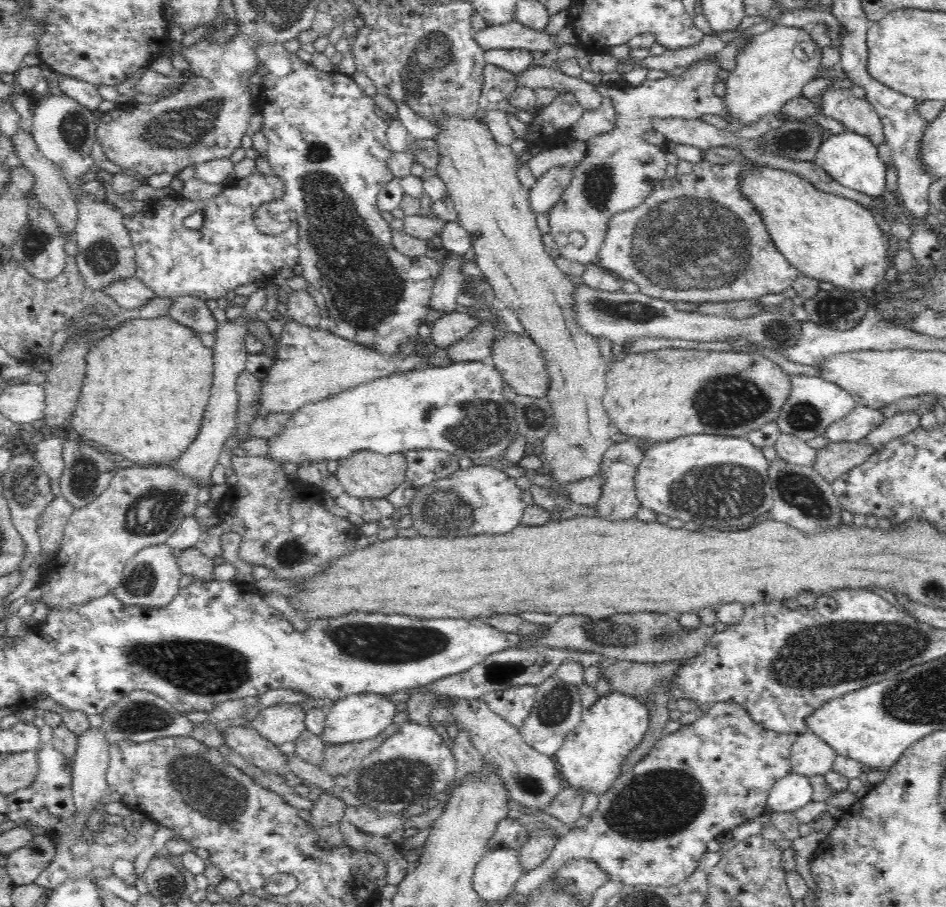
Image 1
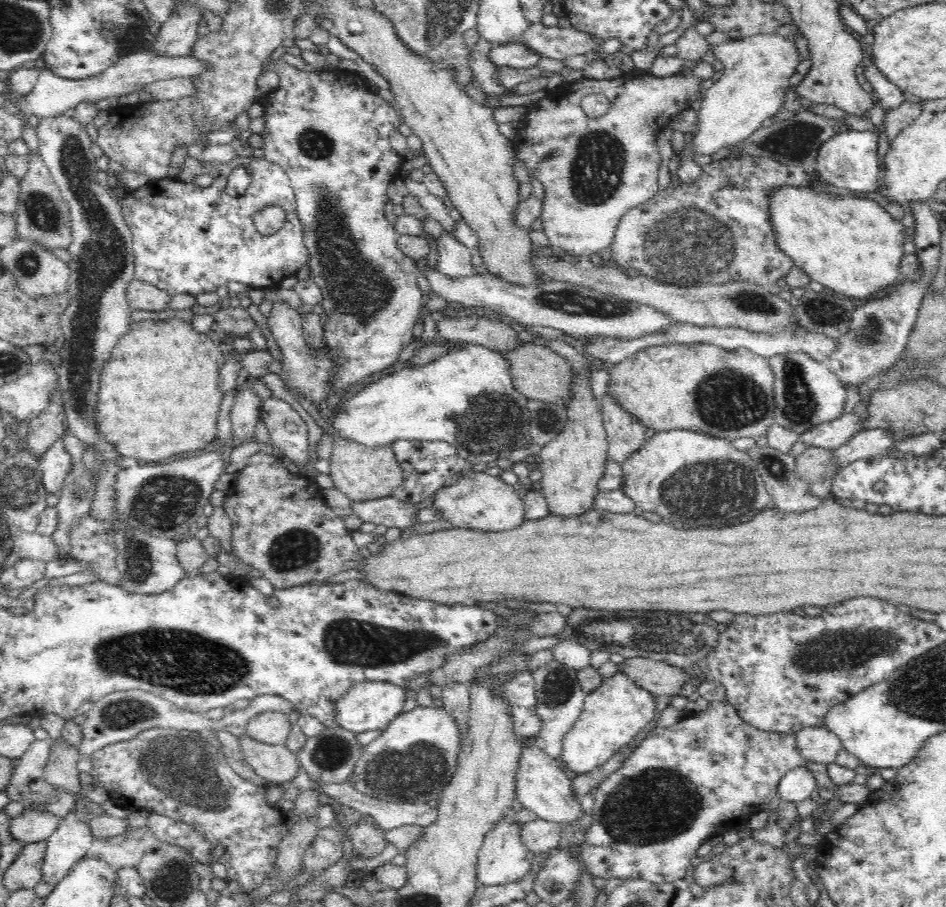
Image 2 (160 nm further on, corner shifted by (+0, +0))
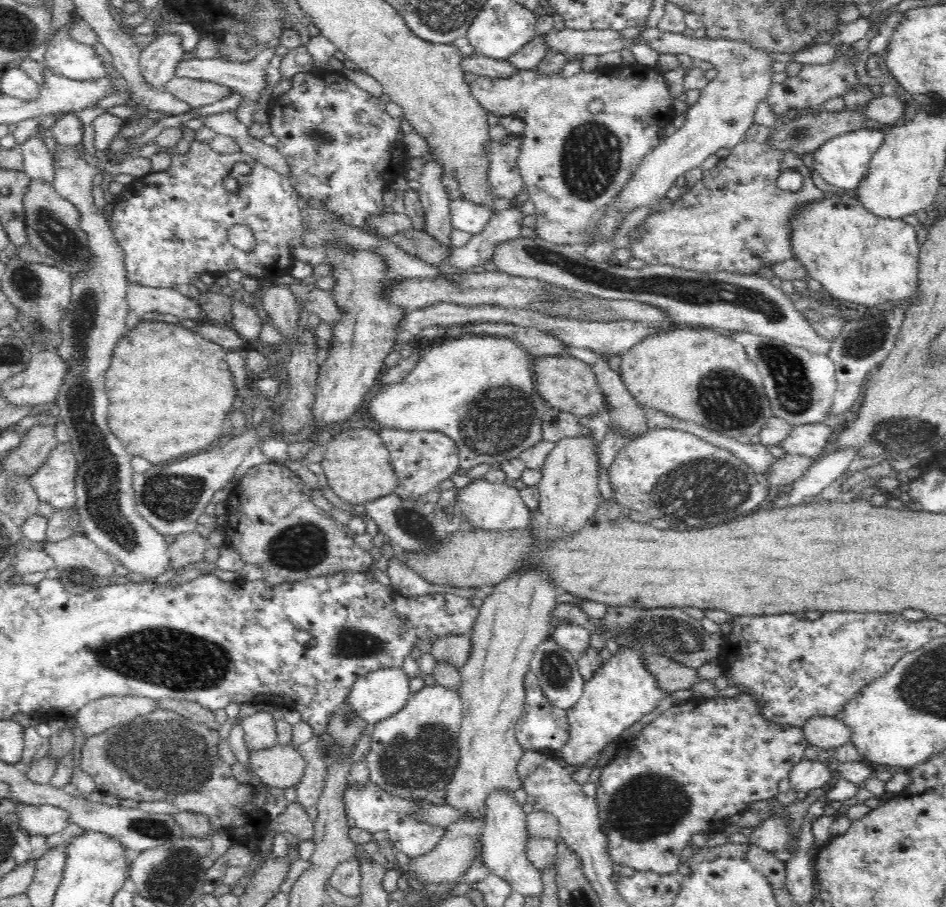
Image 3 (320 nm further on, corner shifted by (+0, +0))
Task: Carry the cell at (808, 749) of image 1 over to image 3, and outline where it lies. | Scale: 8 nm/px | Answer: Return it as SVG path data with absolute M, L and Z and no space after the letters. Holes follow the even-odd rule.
M816 716L810 718L803 726L803 733L809 746L822 748L826 752L833 752L850 740L851 732L838 716L832 718Z

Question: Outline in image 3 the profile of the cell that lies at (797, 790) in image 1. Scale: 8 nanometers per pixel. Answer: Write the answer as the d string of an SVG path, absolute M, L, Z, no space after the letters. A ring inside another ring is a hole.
M806 758L789 773L791 789L796 793L822 788L830 777L831 773L826 764L810 762Z

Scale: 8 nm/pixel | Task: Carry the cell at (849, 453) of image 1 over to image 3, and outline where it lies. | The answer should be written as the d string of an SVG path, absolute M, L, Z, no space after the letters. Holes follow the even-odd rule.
M786 454L774 462L768 482L776 488L792 485L812 468L812 462L816 462L816 457Z

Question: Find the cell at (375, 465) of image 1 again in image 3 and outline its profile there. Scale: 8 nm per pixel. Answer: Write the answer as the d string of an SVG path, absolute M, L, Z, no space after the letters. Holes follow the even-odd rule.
M351 427L336 434L328 441L320 464L328 486L342 501L352 505L388 495L398 486L398 475L390 462L388 447L378 432L368 428Z

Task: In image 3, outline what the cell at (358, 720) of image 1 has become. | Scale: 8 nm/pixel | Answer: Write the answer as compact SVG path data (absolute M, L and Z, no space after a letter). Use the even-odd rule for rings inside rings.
M386 669L375 673L368 673L353 685L353 688L347 697L347 706L363 724L369 727L375 727L378 722L394 716L408 704L411 693L409 690L410 678L408 678L404 669Z

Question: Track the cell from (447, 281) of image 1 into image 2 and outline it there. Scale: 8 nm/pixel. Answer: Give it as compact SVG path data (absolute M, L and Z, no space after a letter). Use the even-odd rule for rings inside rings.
M444 232L437 238L438 272L448 279L459 280L476 274L475 268L470 261L468 248L462 246L450 233Z

